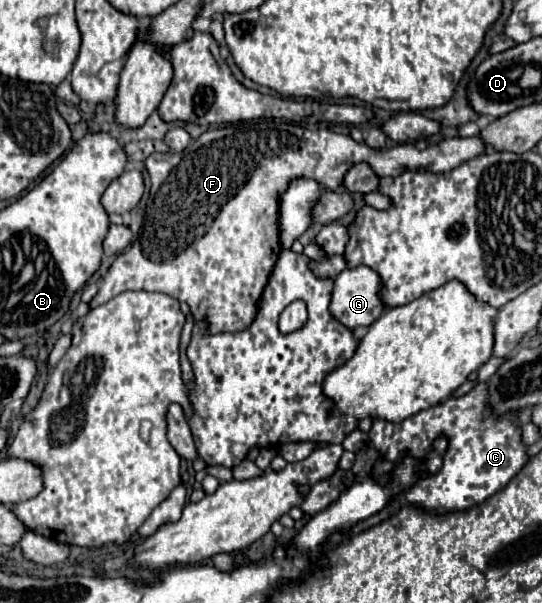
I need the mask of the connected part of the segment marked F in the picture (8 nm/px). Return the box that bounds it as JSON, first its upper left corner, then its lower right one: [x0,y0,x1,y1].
[89,120,485,334]

